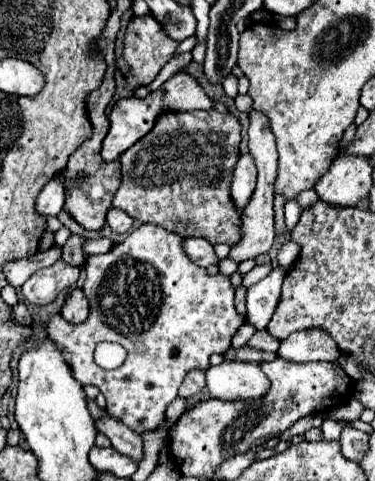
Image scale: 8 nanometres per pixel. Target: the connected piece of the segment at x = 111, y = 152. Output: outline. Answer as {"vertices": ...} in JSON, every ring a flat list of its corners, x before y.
{"vertices":[[188,73,172,75,158,91,146,95,144,99,138,99,138,97,118,99,108,115,110,131,102,143,104,161,118,159,126,149,130,149,138,139,142,139,154,127,154,121,162,113,180,113,180,111,194,111,194,109,214,109,214,101,202,91,198,81,194,77,190,77]]}

